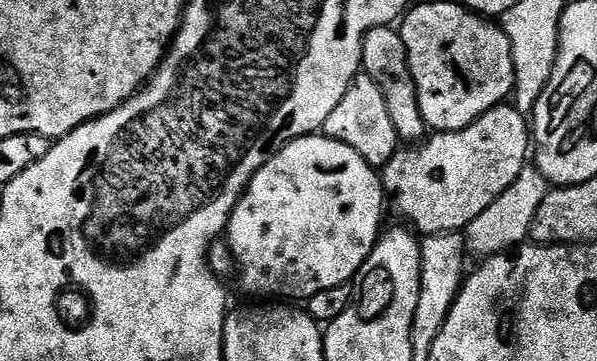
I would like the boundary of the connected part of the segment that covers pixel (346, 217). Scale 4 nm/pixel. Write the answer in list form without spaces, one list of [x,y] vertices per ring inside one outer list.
[[[321,132],[306,134],[304,138],[296,138],[295,141],[287,143],[282,150],[277,151],[267,160],[267,164],[263,164],[263,168],[259,168],[259,172],[255,172],[255,176],[246,186],[245,193],[242,194],[229,217],[227,243],[236,262],[236,273],[241,276],[242,288],[249,294],[266,294],[269,297],[266,299],[269,300],[297,300],[293,298],[307,300],[315,296],[315,292],[352,283],[357,277],[357,270],[367,260],[367,256],[373,251],[373,246],[382,233],[381,213],[385,210],[385,201],[387,202],[387,195],[385,187],[381,185],[380,173],[369,166],[367,160],[363,160],[363,156],[355,152],[355,148],[334,138],[326,138]]]

